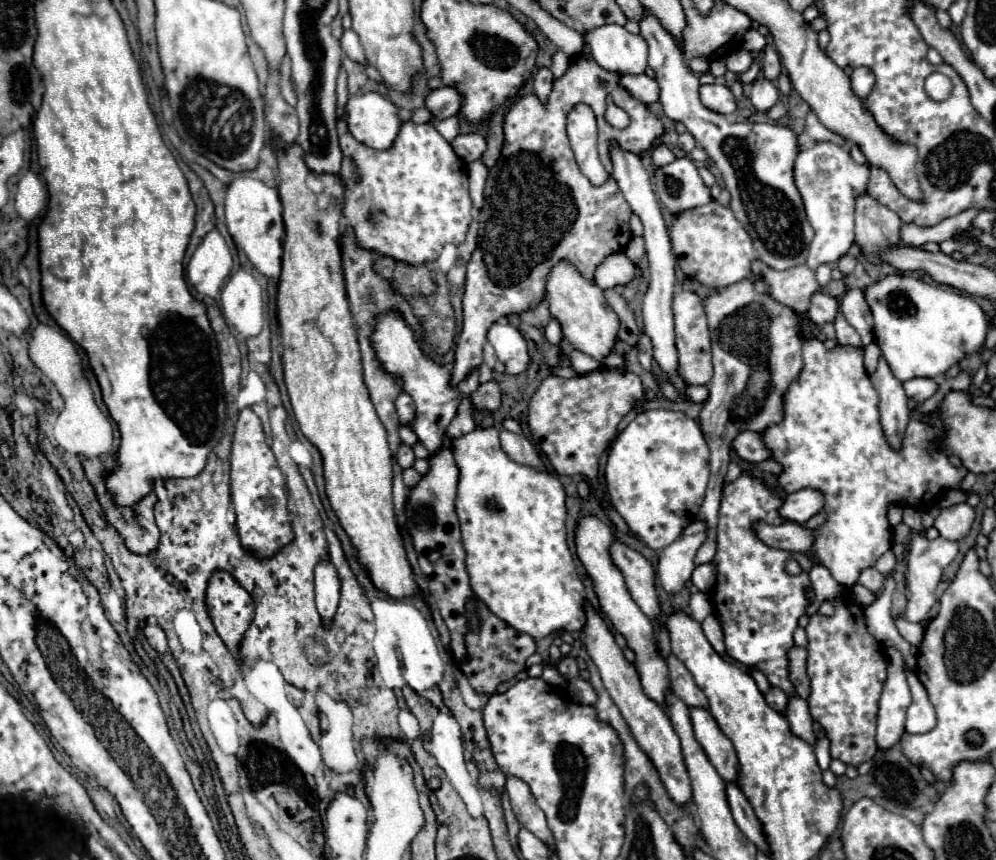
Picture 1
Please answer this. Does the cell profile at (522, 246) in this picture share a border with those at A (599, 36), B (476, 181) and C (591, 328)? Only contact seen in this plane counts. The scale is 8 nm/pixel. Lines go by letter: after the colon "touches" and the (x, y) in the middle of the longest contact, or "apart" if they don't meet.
A: touches (605, 68)
B: touches (484, 191)
C: touches (572, 265)

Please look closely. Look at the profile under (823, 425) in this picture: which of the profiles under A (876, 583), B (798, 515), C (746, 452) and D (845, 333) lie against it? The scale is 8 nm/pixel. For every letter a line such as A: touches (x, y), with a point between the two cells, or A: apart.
A: touches (862, 570)
B: touches (815, 490)
C: touches (765, 445)
D: touches (848, 345)

